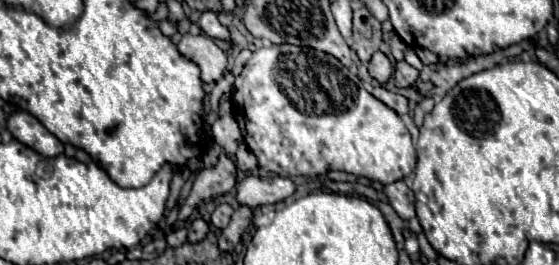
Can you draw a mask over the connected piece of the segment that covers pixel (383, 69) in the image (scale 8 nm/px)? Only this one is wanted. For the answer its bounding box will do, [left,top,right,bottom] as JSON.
[368,52,394,82]

